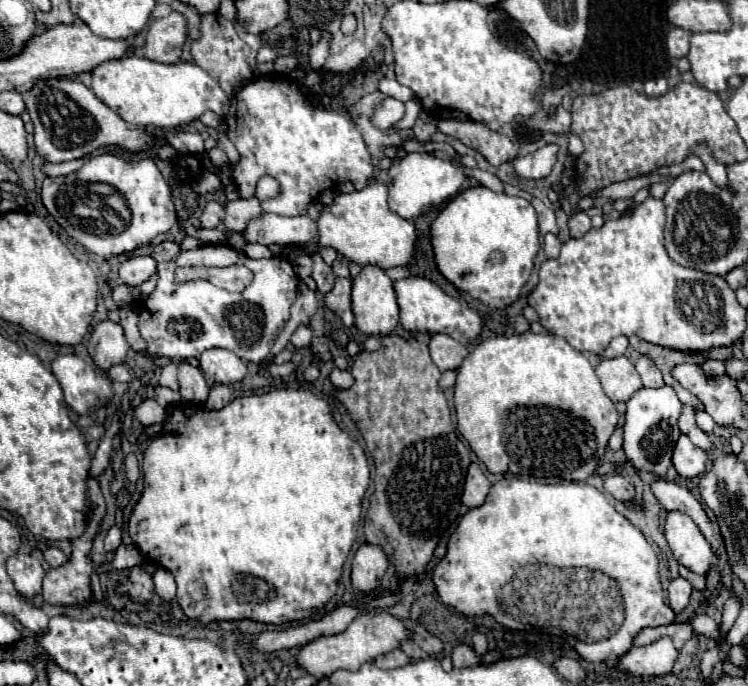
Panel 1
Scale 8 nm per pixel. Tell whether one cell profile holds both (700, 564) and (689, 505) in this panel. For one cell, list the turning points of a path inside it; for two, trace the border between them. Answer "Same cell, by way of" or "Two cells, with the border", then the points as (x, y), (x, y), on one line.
Two cells, with the border (665, 513), (679, 511), (687, 514), (697, 524), (715, 553)

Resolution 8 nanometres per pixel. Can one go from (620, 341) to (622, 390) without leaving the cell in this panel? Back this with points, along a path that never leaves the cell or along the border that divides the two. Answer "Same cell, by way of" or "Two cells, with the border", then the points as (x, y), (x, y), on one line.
Two cells, with the border (599, 359), (610, 360), (612, 357), (627, 355)

